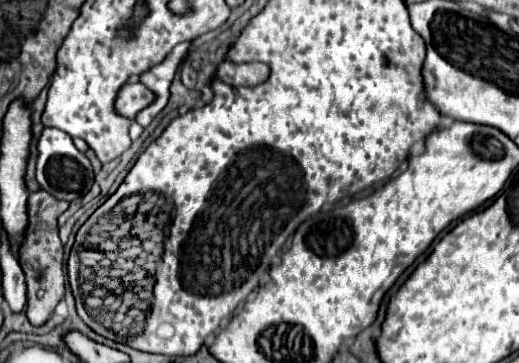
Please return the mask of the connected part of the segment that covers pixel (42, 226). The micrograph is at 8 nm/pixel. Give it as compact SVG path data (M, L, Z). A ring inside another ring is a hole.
M38 189L28 195L28 227L24 231L22 245L18 249L18 261L26 273L26 317L32 325L42 325L64 297L64 275L62 275L62 241L58 237L58 215L64 213L70 203L54 199L50 193Z

